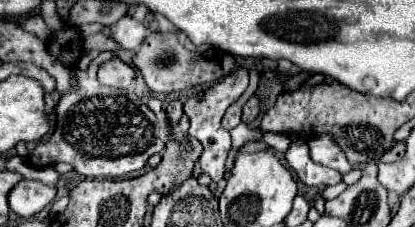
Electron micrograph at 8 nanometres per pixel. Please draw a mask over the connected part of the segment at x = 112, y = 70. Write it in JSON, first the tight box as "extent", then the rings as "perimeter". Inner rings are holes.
{"extent":[97,57,135,89],"perimeter":[[[111,57],[109,61],[99,65],[97,77],[101,81],[101,85],[109,85],[109,87],[117,87],[117,89],[127,89],[129,83],[135,77],[135,71],[123,63],[119,57]]]}

